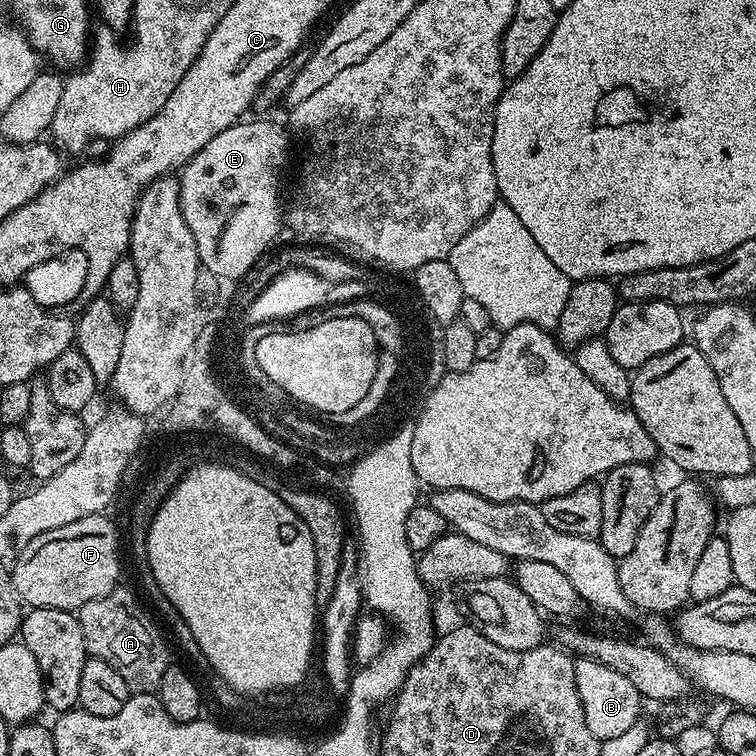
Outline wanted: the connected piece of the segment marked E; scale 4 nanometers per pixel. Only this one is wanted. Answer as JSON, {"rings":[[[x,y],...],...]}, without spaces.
{"rings":[[[268,118],[256,119],[260,120],[252,120],[249,124],[244,124],[245,122],[231,124],[229,128],[218,134],[218,138],[210,138],[210,142],[206,142],[204,149],[184,165],[178,176],[180,181],[180,212],[186,218],[186,226],[190,226],[190,234],[194,234],[194,242],[201,265],[210,270],[211,274],[221,276],[227,282],[234,282],[239,276],[246,275],[255,266],[256,259],[275,242],[276,235],[280,232],[280,224],[282,228],[282,200],[280,204],[279,198],[276,197],[276,172],[280,172],[284,168],[284,159],[288,156],[289,133],[287,131],[284,133],[278,125],[271,124]]]}

